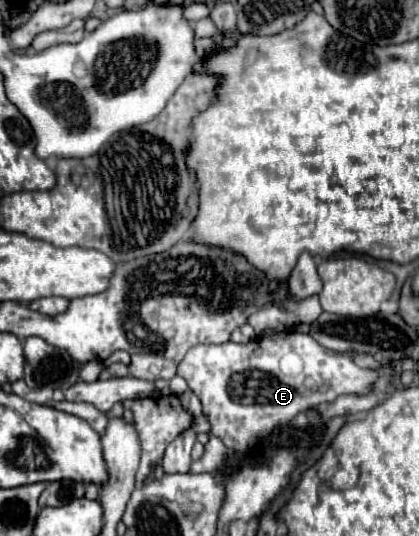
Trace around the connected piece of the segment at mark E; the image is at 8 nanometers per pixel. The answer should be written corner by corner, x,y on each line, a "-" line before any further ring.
286,330
268,338
254,338
248,344
198,344
186,352
184,360
178,364
176,374
182,376
188,382
188,388
200,398
204,414
212,424
212,436
218,436
230,452
248,452
268,438
278,426
288,424
306,408
332,402
342,394
364,396
378,380
376,370
364,370
356,366
350,354
330,352
320,344
314,344
312,336
294,330

